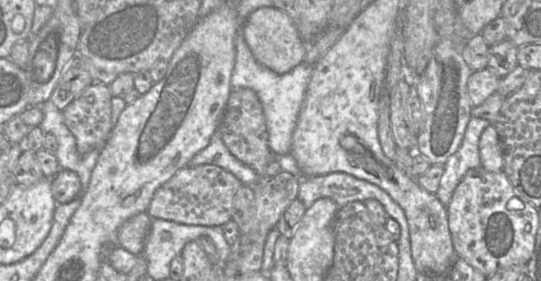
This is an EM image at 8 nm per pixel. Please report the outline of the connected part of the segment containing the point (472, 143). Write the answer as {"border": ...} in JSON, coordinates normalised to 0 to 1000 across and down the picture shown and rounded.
{"border":[[[872,413],[850,520],[823,577],[813,662],[804,690],[824,737],[863,609],[889,591],[885,495],[893,463],[906,441],[902,427]]]}

